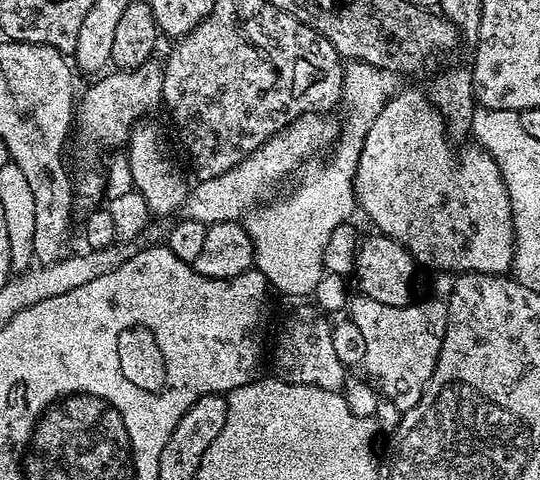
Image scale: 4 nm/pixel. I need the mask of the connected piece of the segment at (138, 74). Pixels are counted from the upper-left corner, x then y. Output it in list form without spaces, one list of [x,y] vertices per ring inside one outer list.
[[[150,59],[147,64],[138,68],[111,71],[111,76],[102,74],[97,77],[94,88],[86,93],[81,93],[76,104],[76,128],[82,133],[78,136],[78,145],[74,148],[74,164],[72,160],[72,179],[74,182],[74,194],[79,201],[98,200],[102,191],[106,188],[106,180],[102,177],[102,155],[105,152],[114,152],[117,148],[125,149],[130,142],[130,134],[138,125],[147,119],[146,116],[154,107],[162,104],[162,70],[163,65],[157,64],[157,59]]]

